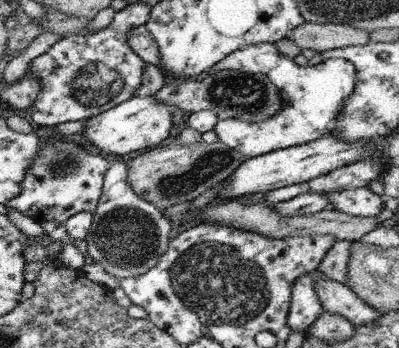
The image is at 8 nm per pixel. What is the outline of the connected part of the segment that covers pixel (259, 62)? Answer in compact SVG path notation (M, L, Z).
M260 43L235 50L209 68L210 74L219 70L235 69L261 73L277 88L282 102L279 113L259 122L247 122L239 118L217 120L212 131L225 147L236 150L243 158L305 144L323 135L329 135L335 116L354 88L354 67L351 62L340 59L322 60L316 66L297 66L284 58L273 43Z

